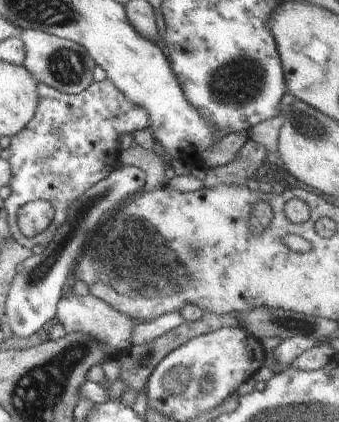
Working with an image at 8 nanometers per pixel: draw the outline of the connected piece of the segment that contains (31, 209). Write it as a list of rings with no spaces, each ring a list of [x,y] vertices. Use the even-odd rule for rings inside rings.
[[[41,199],[24,204],[18,210],[17,224],[20,231],[31,238],[48,228],[54,218],[54,208]]]

